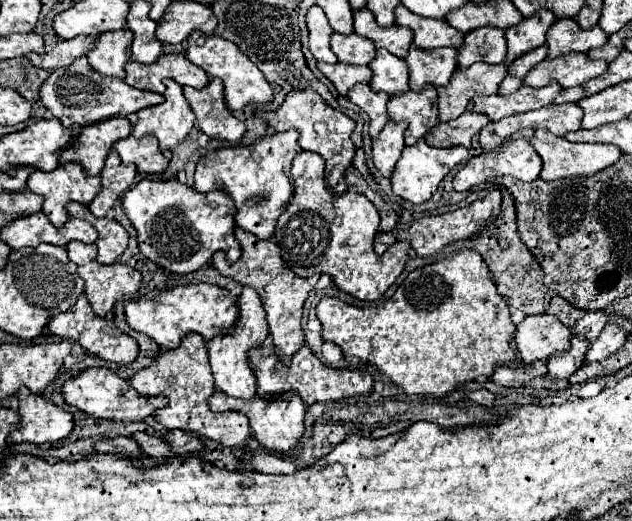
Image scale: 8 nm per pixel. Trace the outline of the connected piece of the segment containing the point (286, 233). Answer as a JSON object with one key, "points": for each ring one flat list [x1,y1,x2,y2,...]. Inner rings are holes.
{"points":[[299,151,293,165,293,197,277,221,275,241,281,247,281,257,287,267,299,275,329,275,335,285,361,301,379,301,395,283,409,261,409,241,395,243,381,257,373,251,373,239,379,231,379,213,373,203,361,193,333,195,321,187,325,159,319,153]]}

